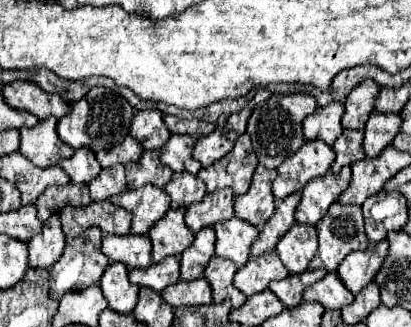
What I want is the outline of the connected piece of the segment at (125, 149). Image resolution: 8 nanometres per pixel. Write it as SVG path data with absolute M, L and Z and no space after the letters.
M125 136L125 140L119 146L111 148L111 150L99 150L97 160L99 160L101 168L111 168L113 164L137 162L141 152L143 152L141 144L133 136Z

